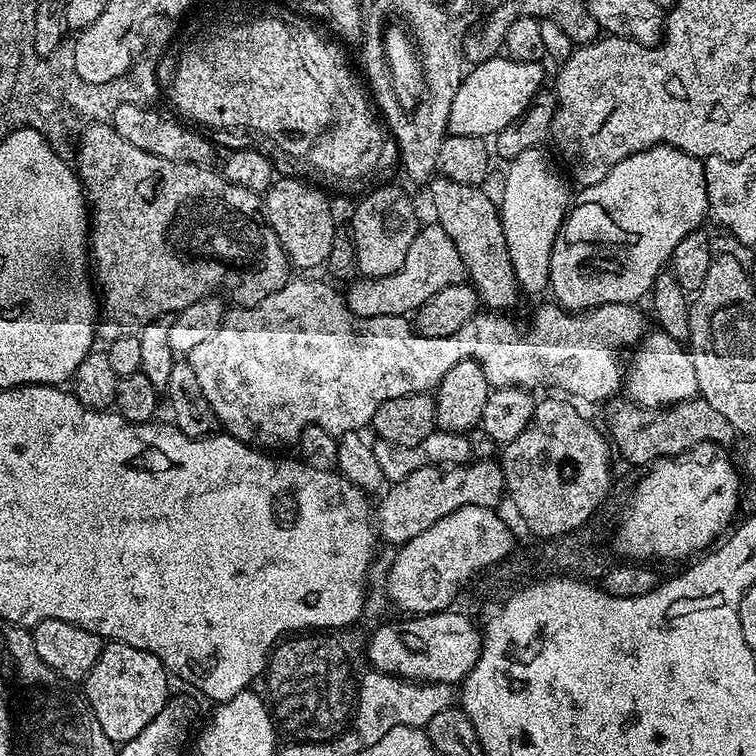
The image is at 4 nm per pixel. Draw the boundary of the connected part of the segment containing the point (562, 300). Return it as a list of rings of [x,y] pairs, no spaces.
[[[669,144],[635,152],[618,162],[602,182],[580,188],[578,194],[580,201],[569,207],[550,258],[550,292],[556,295],[553,296],[555,303],[565,310],[591,310],[608,304],[628,304],[639,296],[647,297],[657,276],[671,261],[674,246],[678,246],[686,234],[697,231],[710,212],[703,163]]]

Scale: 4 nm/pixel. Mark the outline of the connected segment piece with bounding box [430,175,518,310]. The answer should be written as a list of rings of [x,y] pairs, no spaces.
[[[442,175],[432,180],[430,189],[432,208],[436,211],[435,223],[440,224],[446,234],[450,234],[450,242],[454,242],[462,258],[467,279],[476,289],[481,305],[488,310],[508,310],[516,300],[518,285],[498,205],[486,198],[480,186],[447,180]]]

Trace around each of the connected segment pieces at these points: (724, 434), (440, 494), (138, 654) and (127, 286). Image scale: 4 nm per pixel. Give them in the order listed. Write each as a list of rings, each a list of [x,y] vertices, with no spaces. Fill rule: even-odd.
[[[616,398],[607,408],[607,435],[614,441],[615,451],[620,451],[632,464],[648,466],[661,458],[690,452],[698,444],[725,446],[734,437],[730,422],[726,422],[726,418],[722,418],[722,414],[718,414],[718,410],[710,406],[710,402],[699,398],[683,400],[681,404],[662,408],[642,408],[627,398]]]
[[[478,460],[455,466],[419,468],[410,474],[410,478],[395,481],[389,487],[392,489],[381,498],[380,505],[374,508],[374,528],[379,539],[399,546],[422,534],[422,530],[430,530],[434,522],[446,518],[446,514],[462,506],[496,508],[500,492],[505,491],[501,465],[496,460]]]
[[[113,640],[101,647],[94,666],[84,677],[83,699],[92,709],[94,718],[98,718],[102,734],[106,734],[106,738],[110,738],[113,744],[122,746],[138,738],[138,734],[142,734],[142,730],[146,730],[146,726],[158,718],[158,710],[162,710],[170,698],[168,680],[168,669],[153,652],[138,650]]]
[[[111,123],[92,124],[86,130],[84,143],[74,152],[74,168],[81,179],[92,209],[90,260],[94,265],[94,280],[98,285],[98,296],[102,301],[102,319],[98,324],[98,336],[101,341],[117,340],[123,336],[140,336],[148,324],[152,324],[162,316],[181,312],[184,307],[193,305],[199,299],[217,293],[218,288],[225,288],[236,299],[235,303],[239,307],[249,308],[262,302],[262,298],[282,290],[282,286],[288,284],[290,279],[288,256],[284,252],[284,247],[278,242],[274,230],[258,211],[262,204],[261,197],[255,192],[244,189],[241,185],[232,184],[219,171],[211,172],[213,170],[211,167],[199,164],[179,164],[173,160],[158,158],[146,150],[138,150],[138,146],[126,142],[126,138],[122,138],[122,134],[118,134],[118,130],[114,130]]]

